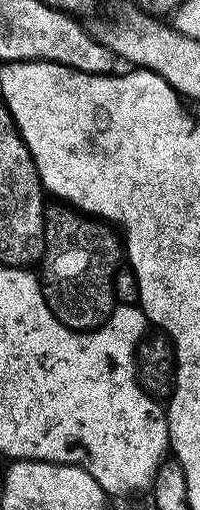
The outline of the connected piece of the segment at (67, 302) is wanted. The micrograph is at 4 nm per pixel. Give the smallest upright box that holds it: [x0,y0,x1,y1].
[42,205,122,331]

